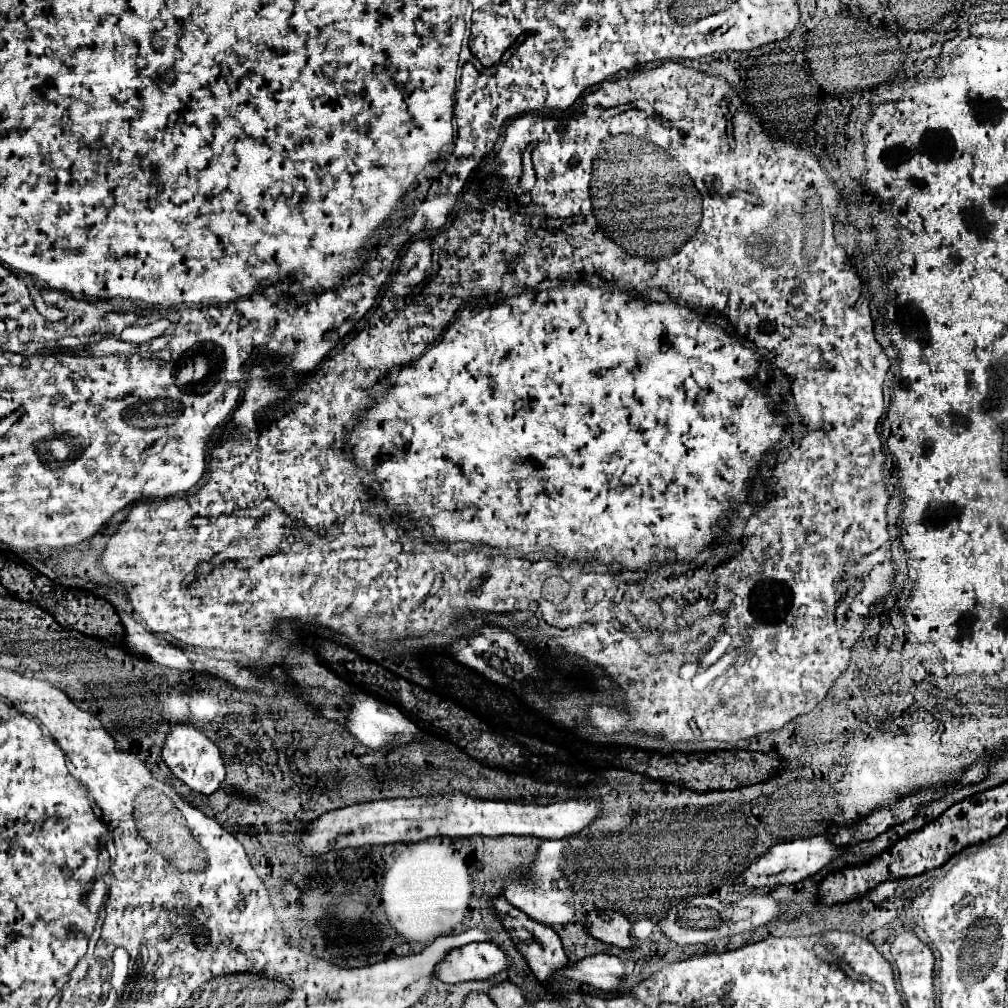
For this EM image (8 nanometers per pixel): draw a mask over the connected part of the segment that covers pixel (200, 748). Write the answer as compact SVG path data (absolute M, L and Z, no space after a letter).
M191 723L171 725L171 729L165 737L165 745L163 745L161 755L163 755L163 761L167 763L167 767L171 769L171 773L197 793L211 795L219 789L219 785L225 779L225 767L223 767L223 759L221 759L217 745Z

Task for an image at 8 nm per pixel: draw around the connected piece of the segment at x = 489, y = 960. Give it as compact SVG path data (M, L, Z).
M469 943L465 947L449 951L439 963L435 975L443 983L485 981L501 971L509 969L509 957L503 947L495 943Z

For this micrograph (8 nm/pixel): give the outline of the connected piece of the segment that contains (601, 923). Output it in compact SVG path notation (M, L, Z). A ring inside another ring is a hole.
M591 911L587 919L589 933L605 943L619 945L621 949L631 949L637 945L635 937L631 935L631 923L627 917L607 911L607 917L603 917L599 911Z

